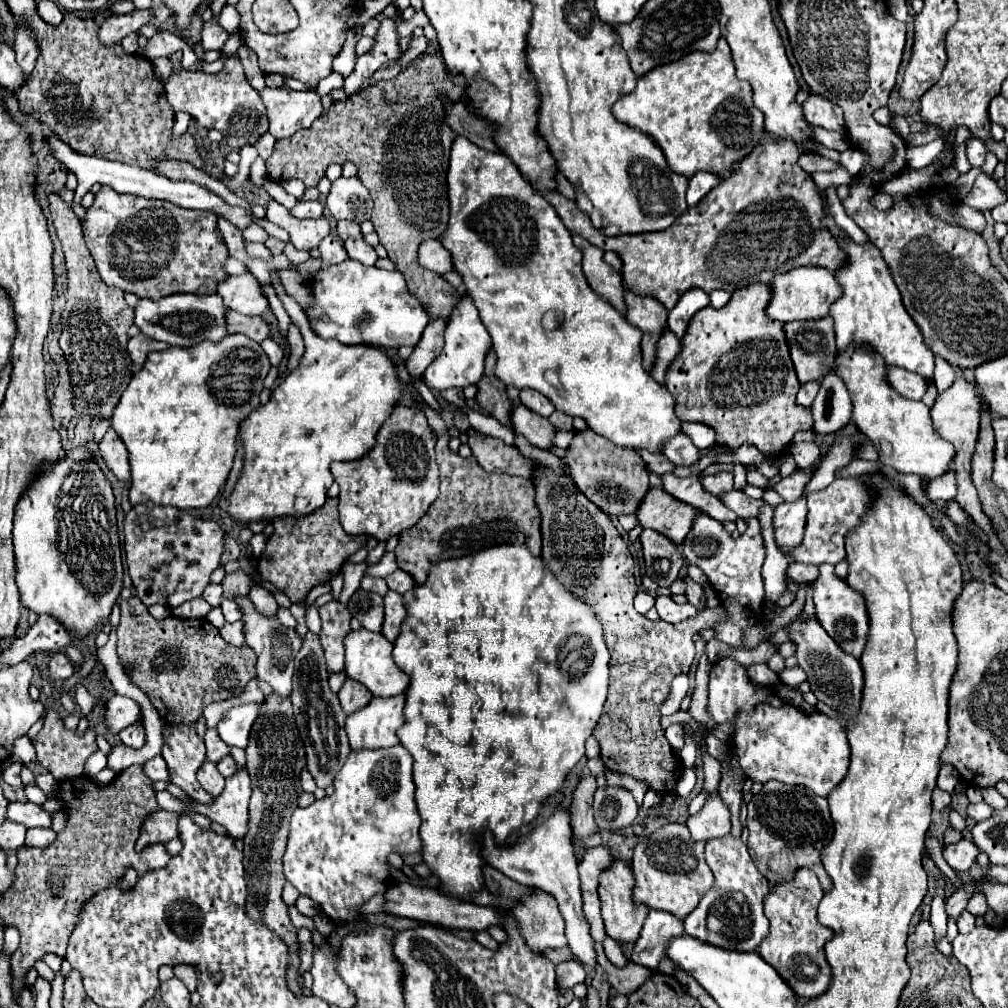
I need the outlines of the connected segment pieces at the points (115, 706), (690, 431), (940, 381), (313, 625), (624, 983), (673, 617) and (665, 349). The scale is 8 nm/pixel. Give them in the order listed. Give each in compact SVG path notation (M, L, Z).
M122 695L110 697L110 701L106 703L106 709L102 713L102 719L110 733L120 733L130 723L140 721L140 717L142 717L140 705L134 699L122 697Z
M682 423L682 433L688 435L698 449L706 449L716 441L714 439L714 429L706 427L702 423Z
M936 357L936 371L934 371L932 381L934 381L938 393L942 393L946 387L950 387L954 383L954 379L956 379L956 369L950 363Z
M314 603L308 607L308 613L306 613L306 625L308 625L308 629L310 629L312 633L318 633L318 631L321 630L321 619L318 617L318 609L316 609Z
M594 943L596 947L596 959L598 963L602 965L602 969L610 975L610 985L616 989L616 993L622 993L622 995L630 995L632 991L636 991L648 977L650 977L650 971L646 967L640 967L636 963L628 963L626 967L614 967L608 957L604 955L604 949L602 949L602 943Z
M664 595L656 597L656 611L658 611L660 619L666 621L666 623L678 623L678 621L684 621L688 617L694 617L698 613L698 609L692 607L690 603L678 605L678 603L674 603L672 599L668 599Z
M666 329L662 339L658 341L658 357L656 357L656 363L654 363L654 371L652 371L652 377L656 383L664 385L664 373L666 373L666 367L670 365L670 361L678 355L680 351L680 339L670 331Z

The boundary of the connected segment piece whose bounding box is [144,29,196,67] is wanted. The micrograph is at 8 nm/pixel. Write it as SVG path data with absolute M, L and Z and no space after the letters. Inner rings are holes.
M158 31L152 39L148 39L146 47L144 47L144 55L148 59L158 59L158 57L170 57L172 53L176 53L178 49L184 51L186 55L186 65L190 67L192 63L196 63L196 55L190 51L190 47L176 35L168 33L168 31Z

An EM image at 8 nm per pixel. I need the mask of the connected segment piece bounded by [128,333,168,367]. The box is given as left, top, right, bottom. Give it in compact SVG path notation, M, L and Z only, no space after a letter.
M138 333L136 337L132 337L128 341L128 353L130 353L130 357L132 357L132 361L134 361L136 367L142 367L144 365L148 353L152 353L152 351L164 351L166 347L168 347L166 343L156 341L156 339L150 339L150 337L142 335L142 333Z

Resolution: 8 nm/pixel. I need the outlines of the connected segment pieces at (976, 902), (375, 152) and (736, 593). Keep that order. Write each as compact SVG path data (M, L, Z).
M974 895L974 897L970 899L970 903L968 903L966 909L968 909L972 915L976 915L976 917L984 917L986 911L988 911L988 905L986 905L986 899L984 899L982 895Z
M420 55L410 67L406 67L402 73L398 73L390 81L380 81L376 87L370 87L362 93L352 95L346 101L334 103L330 109L326 109L308 129L298 131L290 139L280 139L274 145L274 153L266 159L268 179L282 183L288 179L300 179L306 187L316 187L318 181L324 177L328 165L332 163L354 163L358 169L358 179L366 185L370 191L370 197L374 201L372 211L372 223L380 237L380 243L388 251L388 257L394 261L396 269L402 271L408 291L422 301L422 307L426 307L426 313L430 319L450 319L452 309L460 303L460 293L446 283L440 275L426 271L418 265L418 245L424 239L438 239L448 225L448 187L446 187L446 173L448 173L448 157L452 141L456 139L456 133L446 125L446 115L442 109L442 101L438 99L438 93L446 93L452 101L458 101L466 89L466 81L460 77L450 77L444 61L440 55Z
M698 513L690 533L682 543L682 555L688 559L688 563L698 565L706 573L722 601L722 607L730 613L730 619L722 621L714 629L716 639L730 647L744 647L742 628L760 623L759 619L764 617L764 581L760 569L766 557L766 547L762 541L760 523L756 519L746 519L746 525L746 533L734 539L722 523L710 519L704 513Z

